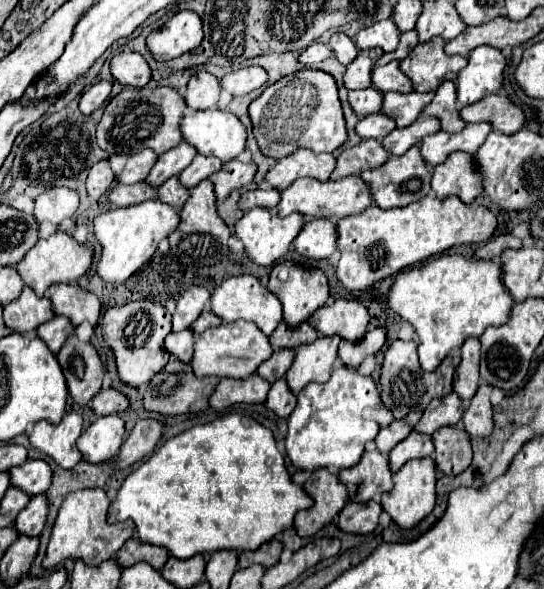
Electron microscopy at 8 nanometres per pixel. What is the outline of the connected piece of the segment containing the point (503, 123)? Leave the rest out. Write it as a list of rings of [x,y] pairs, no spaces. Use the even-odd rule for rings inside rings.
[[[491,94],[475,104],[463,106],[459,116],[467,124],[491,122],[493,130],[499,130],[501,134],[515,134],[525,126],[523,110],[501,94]]]

